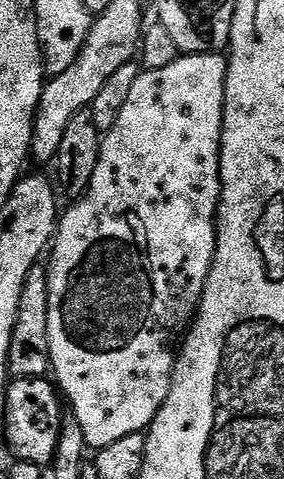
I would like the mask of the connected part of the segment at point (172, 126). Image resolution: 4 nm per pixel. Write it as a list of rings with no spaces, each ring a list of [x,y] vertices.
[[[212,53],[209,55],[188,55],[180,54],[178,59],[173,61],[173,65],[165,65],[165,69],[146,69],[140,70],[137,82],[133,84],[133,90],[129,93],[129,101],[125,109],[121,109],[121,117],[117,117],[117,125],[102,136],[99,144],[99,160],[97,169],[93,173],[93,181],[82,197],[76,198],[71,208],[62,212],[61,218],[57,224],[55,238],[53,240],[53,250],[50,252],[51,263],[47,267],[47,280],[49,281],[49,353],[51,354],[51,371],[53,372],[54,382],[61,392],[62,398],[71,402],[69,407],[70,414],[81,421],[81,430],[85,432],[85,441],[88,448],[98,449],[105,445],[113,445],[113,441],[121,441],[121,437],[129,437],[146,432],[147,428],[157,417],[161,405],[171,388],[171,375],[175,371],[175,360],[177,352],[181,347],[181,340],[186,336],[189,328],[192,326],[196,311],[199,310],[199,302],[205,289],[205,281],[209,277],[209,269],[215,260],[215,221],[219,214],[219,142],[223,132],[223,102],[225,101],[225,77],[227,76],[227,61],[222,54]]]

